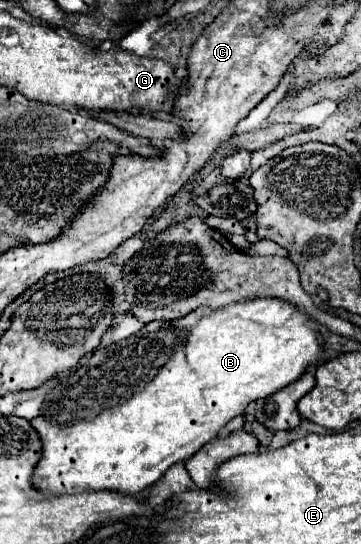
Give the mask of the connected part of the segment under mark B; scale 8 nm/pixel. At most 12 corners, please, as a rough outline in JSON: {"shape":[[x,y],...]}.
{"shape":[[282,299],[102,347],[32,487],[136,495],[320,361]]}

